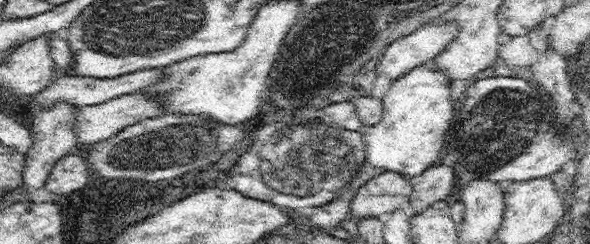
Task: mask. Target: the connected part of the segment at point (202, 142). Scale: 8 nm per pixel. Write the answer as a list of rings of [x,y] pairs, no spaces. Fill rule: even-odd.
[[[164,113],[162,116],[139,121],[109,139],[92,144],[87,149],[86,160],[91,171],[108,181],[134,179],[156,183],[180,177],[186,171],[212,163],[212,157],[224,155],[224,151],[232,149],[238,139],[242,139],[240,127],[228,127],[212,116]]]

